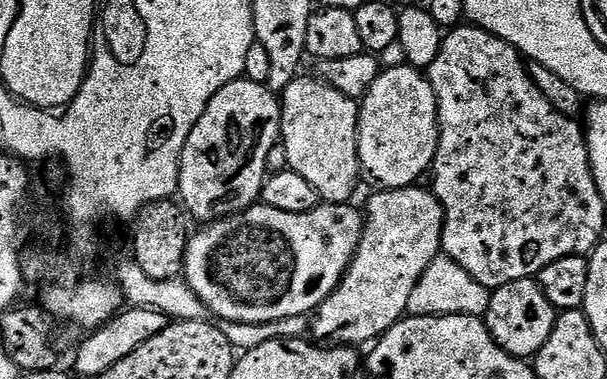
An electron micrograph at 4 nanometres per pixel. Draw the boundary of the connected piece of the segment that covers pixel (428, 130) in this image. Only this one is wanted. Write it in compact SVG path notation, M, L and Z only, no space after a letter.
M413 66L379 71L376 82L360 101L358 110L358 162L363 177L375 180L382 190L417 185L422 175L431 171L438 152L438 99L429 79Z

